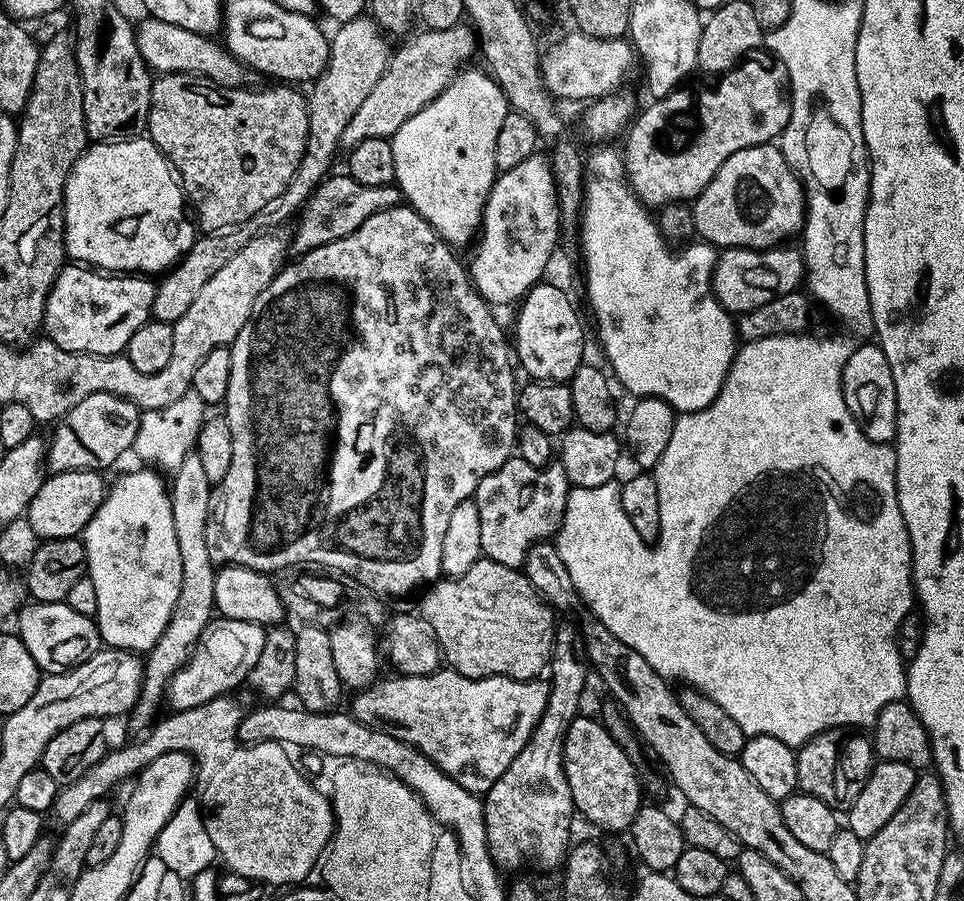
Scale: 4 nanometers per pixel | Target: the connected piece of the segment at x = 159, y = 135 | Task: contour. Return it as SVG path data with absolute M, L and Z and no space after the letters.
M166 72L157 75L152 81L147 139L154 141L160 153L168 157L168 163L172 165L183 187L185 197L191 203L192 200L196 203L196 212L200 215L198 224L205 233L215 234L221 230L227 230L261 212L266 202L274 202L274 198L278 198L286 191L298 170L298 164L302 162L302 154L306 150L308 141L308 101L305 93L303 91L300 93L300 90L284 82L276 82L271 86L273 88L248 88L249 86L221 88L219 84L213 84L202 76L188 76L185 72Z

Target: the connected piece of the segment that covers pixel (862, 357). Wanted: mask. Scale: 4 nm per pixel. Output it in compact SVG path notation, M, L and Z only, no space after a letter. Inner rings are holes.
M879 343L864 344L853 347L850 358L842 370L842 390L844 401L854 414L854 418L863 428L866 438L879 444L887 444L896 439L896 391L894 374L890 362L880 349Z

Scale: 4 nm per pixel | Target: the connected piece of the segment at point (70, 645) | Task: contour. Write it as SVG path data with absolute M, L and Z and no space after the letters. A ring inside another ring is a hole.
M25 603L18 613L20 629L18 635L21 642L30 650L30 658L40 668L41 673L66 672L77 664L84 664L92 655L101 651L102 641L96 621L86 614L78 614L67 604L37 604Z

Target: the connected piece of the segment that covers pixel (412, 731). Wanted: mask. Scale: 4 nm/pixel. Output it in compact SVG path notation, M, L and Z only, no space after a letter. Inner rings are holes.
M442 666L434 674L425 676L401 676L392 674L389 680L377 679L368 688L361 688L352 700L350 714L358 722L380 732L390 734L410 746L414 746L435 764L458 786L477 794L483 794L494 786L502 774L506 774L510 762L518 758L522 746L538 726L546 710L548 686L543 679L515 680L509 676L487 676L470 678L458 674L452 668Z

